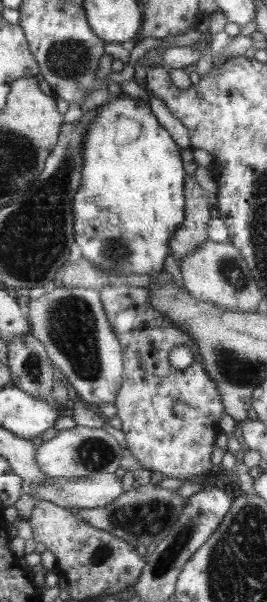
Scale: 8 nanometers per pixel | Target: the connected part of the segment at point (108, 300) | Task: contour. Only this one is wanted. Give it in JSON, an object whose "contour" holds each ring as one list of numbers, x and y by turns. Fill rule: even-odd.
{"contour":[[117,282,104,285,99,291,104,311,111,321,111,328,115,330,124,349,123,384,116,396,115,406,116,415,121,421,121,432,125,434,126,449,139,460,145,470,150,470,155,478,177,478,187,482,199,480,213,467,211,452,216,436,221,432,218,422,225,408,216,381,204,368,197,340,194,340,192,334,185,333,185,330,165,313,155,308,151,303,151,292,148,292,147,288],[179,345,191,349,193,362,187,368,178,369,170,363,170,352]]}

